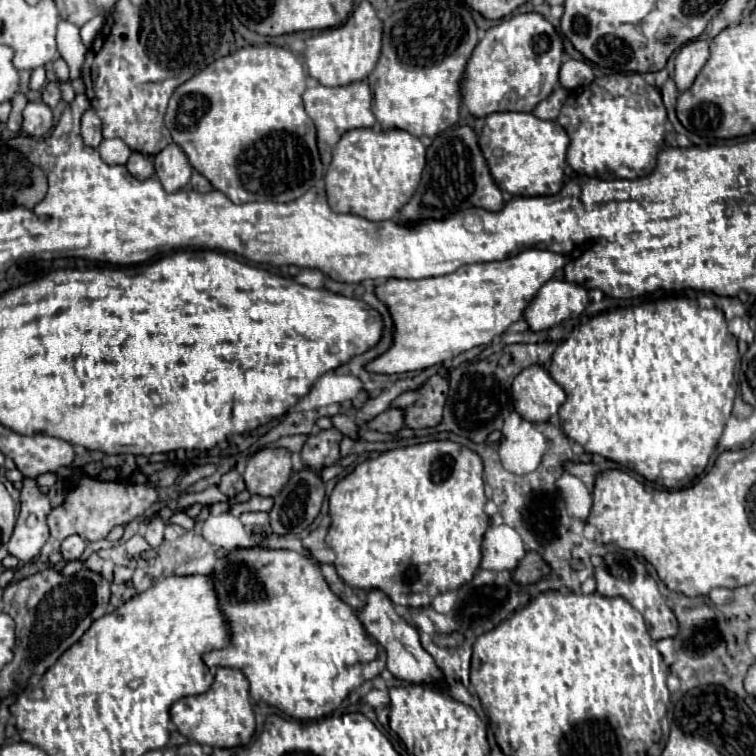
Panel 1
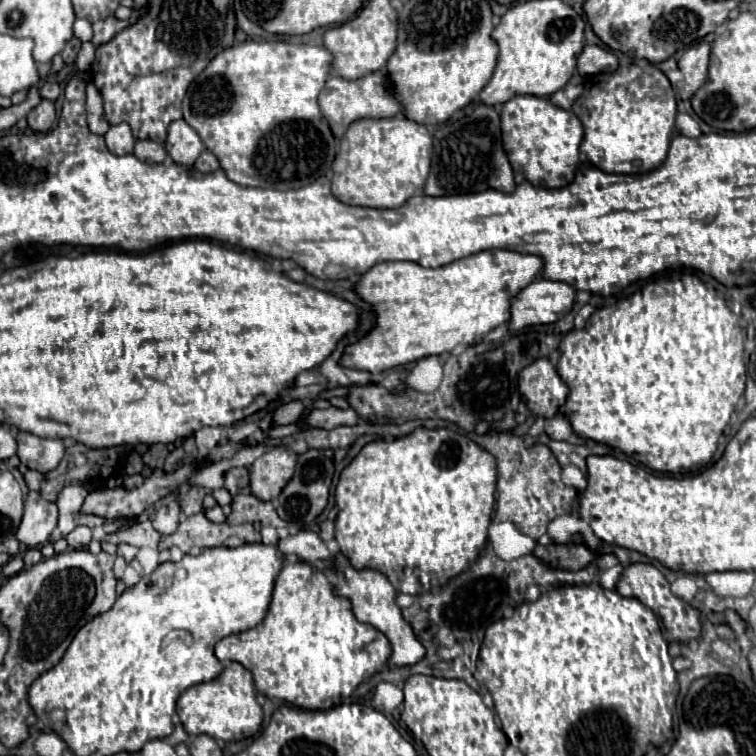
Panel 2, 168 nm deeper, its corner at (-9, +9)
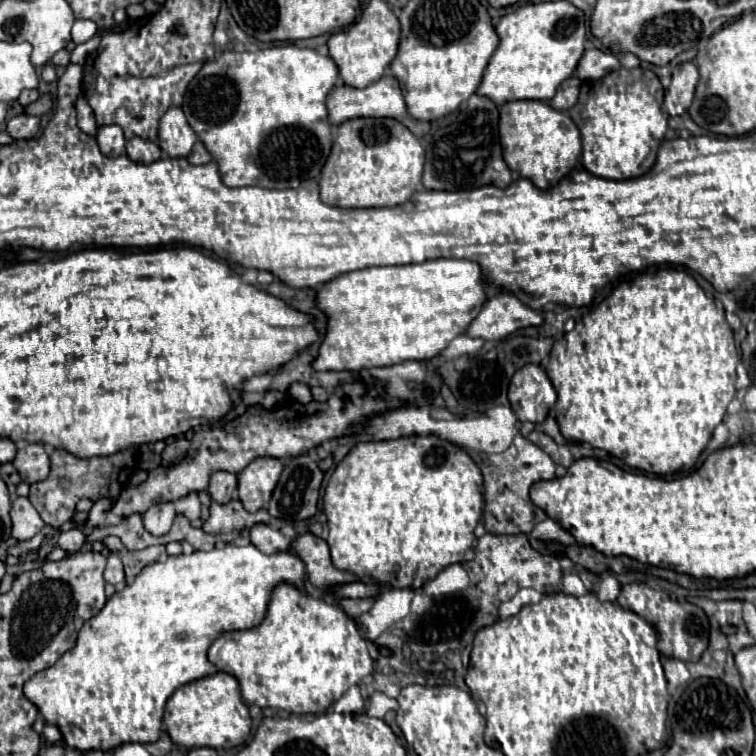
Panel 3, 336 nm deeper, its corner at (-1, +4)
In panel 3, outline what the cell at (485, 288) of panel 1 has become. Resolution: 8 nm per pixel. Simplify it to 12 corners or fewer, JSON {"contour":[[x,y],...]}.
{"contour":[[477,262],[347,272],[317,292],[315,370],[431,360],[487,302]]}

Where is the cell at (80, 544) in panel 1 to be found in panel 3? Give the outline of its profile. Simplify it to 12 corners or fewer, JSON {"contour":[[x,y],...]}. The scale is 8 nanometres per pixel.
{"contour":[[79,528],[59,534],[57,544],[67,554],[79,552],[85,534]]}

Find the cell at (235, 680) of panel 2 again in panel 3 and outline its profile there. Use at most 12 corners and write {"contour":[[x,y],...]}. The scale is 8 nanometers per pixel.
{"contour":[[217,672],[165,706],[171,740],[237,748],[251,734],[237,680]]}

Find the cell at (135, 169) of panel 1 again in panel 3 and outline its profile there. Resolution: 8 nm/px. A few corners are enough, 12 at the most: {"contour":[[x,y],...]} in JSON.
{"contour":[[143,138],[127,140],[133,162],[151,164],[163,156],[161,148]]}

